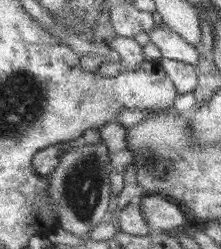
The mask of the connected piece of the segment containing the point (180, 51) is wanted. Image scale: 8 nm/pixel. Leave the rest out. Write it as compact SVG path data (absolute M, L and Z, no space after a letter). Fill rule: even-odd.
M158 25L148 32L150 40L160 49L161 56L196 65L201 55L195 46L186 42L168 25Z

